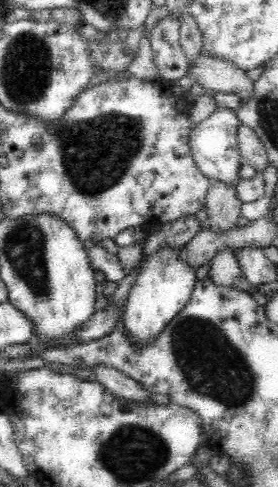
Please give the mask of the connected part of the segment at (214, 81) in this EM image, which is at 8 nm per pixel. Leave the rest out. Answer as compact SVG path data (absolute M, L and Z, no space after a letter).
M200 55L194 69L190 69L190 75L208 90L218 91L236 96L240 104L246 103L254 95L253 80L247 76L247 72L238 69L230 60L224 58Z

